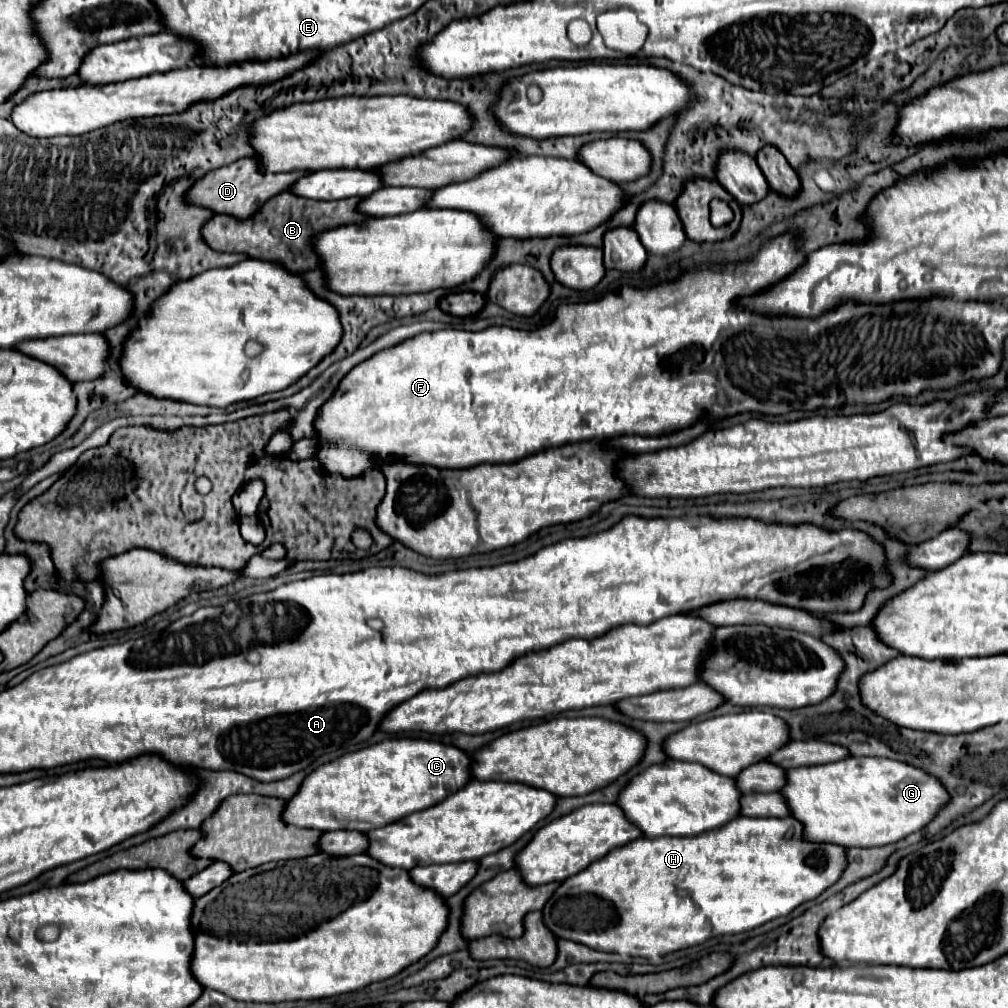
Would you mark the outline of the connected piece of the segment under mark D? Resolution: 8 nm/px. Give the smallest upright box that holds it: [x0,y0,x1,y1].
[189,157,311,219]

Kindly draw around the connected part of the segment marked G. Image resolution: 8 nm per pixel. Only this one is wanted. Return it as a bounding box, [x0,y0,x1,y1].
[781,757,949,847]

